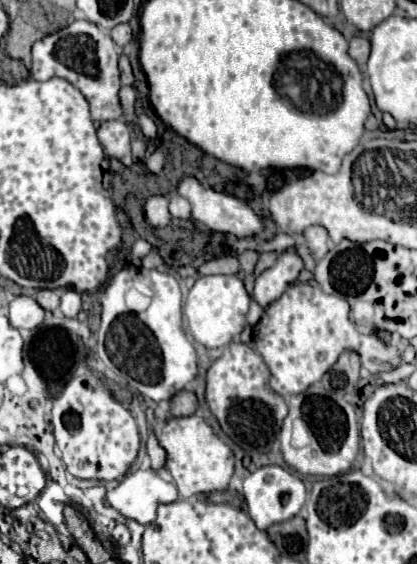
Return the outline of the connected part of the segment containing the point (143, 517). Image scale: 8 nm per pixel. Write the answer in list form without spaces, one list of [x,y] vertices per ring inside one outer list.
[[[135,470],[125,474],[117,486],[107,490],[105,506],[115,508],[119,514],[139,524],[151,524],[157,506],[171,504],[177,498],[175,484],[161,480],[151,470]]]

